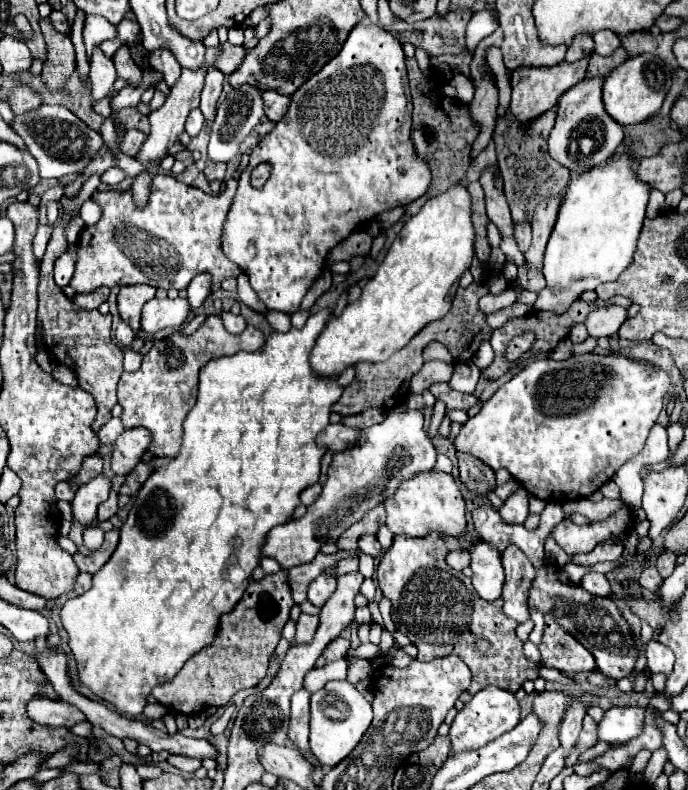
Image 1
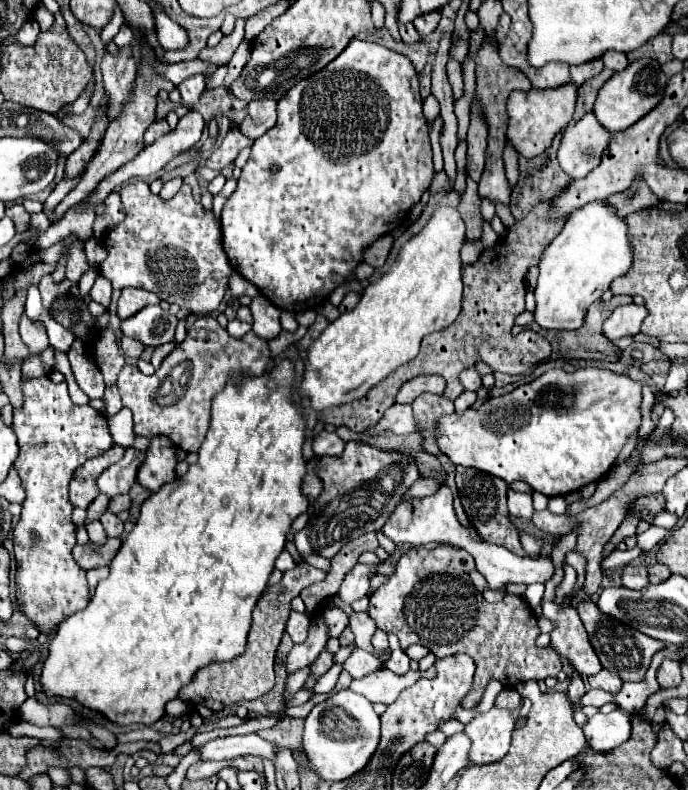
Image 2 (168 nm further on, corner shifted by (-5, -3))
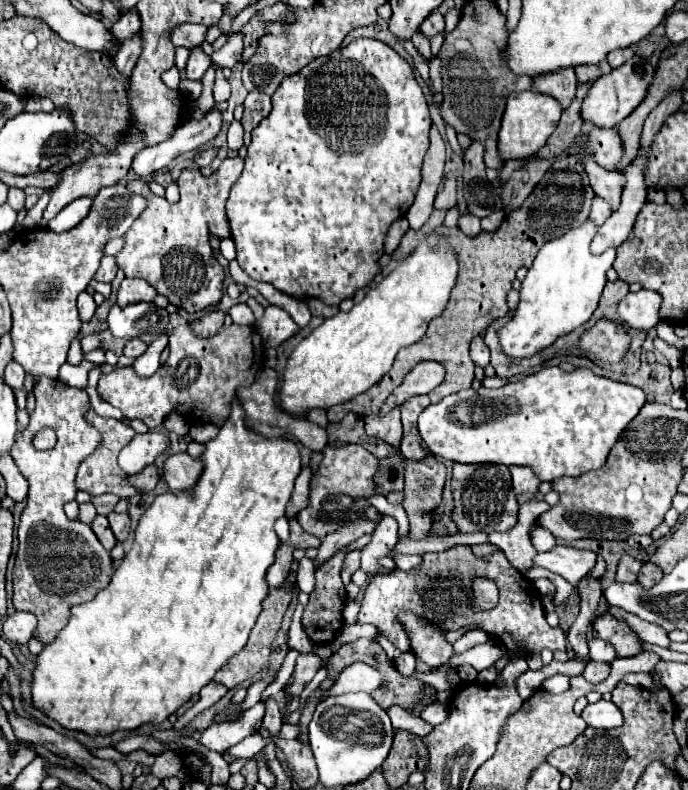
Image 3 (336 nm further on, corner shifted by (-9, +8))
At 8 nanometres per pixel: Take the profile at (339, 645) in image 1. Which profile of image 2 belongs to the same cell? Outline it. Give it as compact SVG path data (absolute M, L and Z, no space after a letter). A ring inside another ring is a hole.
M323 649L321 655L311 663L311 675L309 675L305 687L313 687L317 683L317 679L321 675L325 675L331 667L333 667L333 653L329 653L327 649Z

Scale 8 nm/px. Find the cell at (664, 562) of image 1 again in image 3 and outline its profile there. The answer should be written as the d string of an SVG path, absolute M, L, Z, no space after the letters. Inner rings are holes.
M645 562L643 564L643 568L641 568L641 572L639 572L639 576L637 576L637 582L645 588L645 590L649 590L649 588L653 588L659 580L661 580L661 570L655 566L655 564L651 564L651 562Z

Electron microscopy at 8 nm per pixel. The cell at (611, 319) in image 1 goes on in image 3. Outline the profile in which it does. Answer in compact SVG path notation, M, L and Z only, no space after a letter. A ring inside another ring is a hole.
M639 290L637 294L627 294L619 304L619 318L629 328L651 330L659 324L659 308L661 308L661 294L653 290Z

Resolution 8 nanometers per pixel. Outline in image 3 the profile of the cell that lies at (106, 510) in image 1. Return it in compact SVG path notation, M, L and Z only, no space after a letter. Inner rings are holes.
M111 512L107 518L109 518L109 524L111 524L111 530L113 530L115 538L117 538L119 542L125 542L127 536L129 536L129 526L131 526L129 516L127 516L127 514Z

